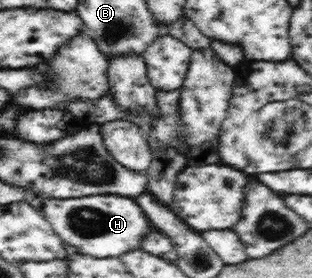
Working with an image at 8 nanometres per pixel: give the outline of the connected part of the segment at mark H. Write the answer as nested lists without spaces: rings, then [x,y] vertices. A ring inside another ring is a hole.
[[[87,195],[69,199],[34,197],[30,202],[40,210],[41,215],[45,216],[66,245],[96,258],[119,258],[128,251],[137,250],[141,245],[141,239],[155,229],[135,200],[121,195]]]

